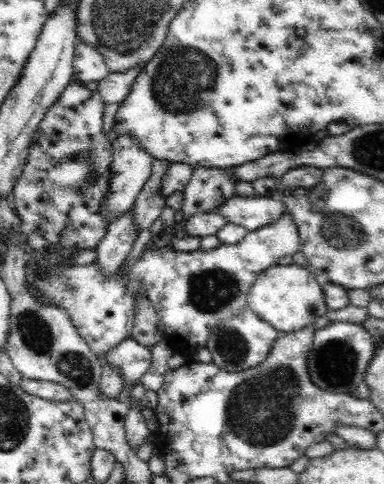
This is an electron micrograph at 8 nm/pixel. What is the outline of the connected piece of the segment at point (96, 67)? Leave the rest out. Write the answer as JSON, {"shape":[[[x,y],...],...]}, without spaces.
{"shape":[[[78,42],[72,61],[75,82],[98,82],[110,74],[105,58],[94,47]]]}

